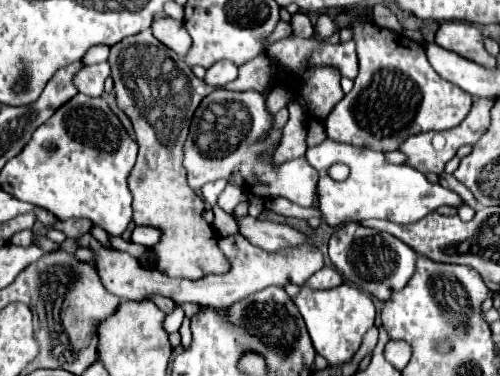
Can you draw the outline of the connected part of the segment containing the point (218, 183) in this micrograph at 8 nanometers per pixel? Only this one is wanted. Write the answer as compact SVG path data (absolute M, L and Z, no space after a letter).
M216 179L216 181L212 181L212 183L206 183L206 187L202 187L202 197L204 197L204 201L206 201L210 207L216 205L218 193L220 193L224 187L226 187L224 179Z

